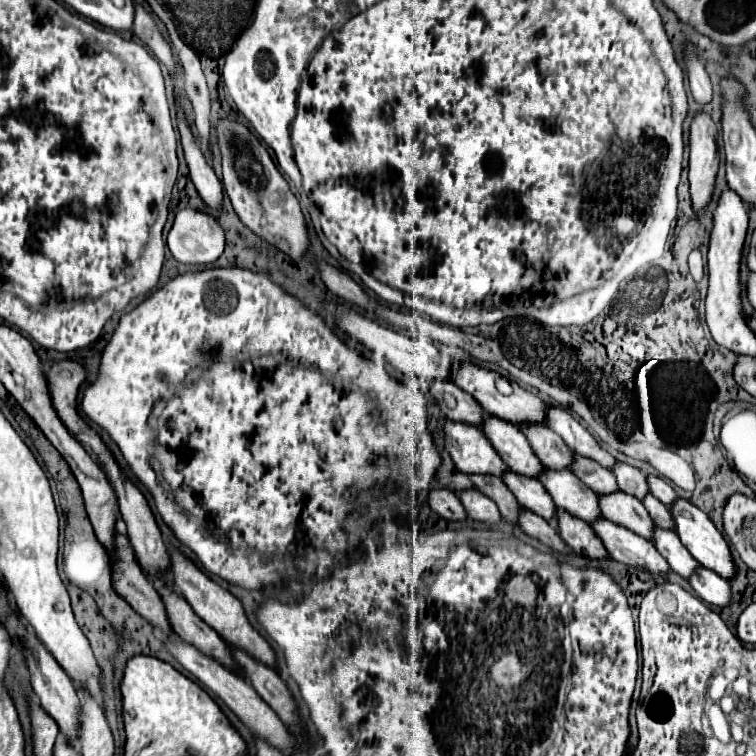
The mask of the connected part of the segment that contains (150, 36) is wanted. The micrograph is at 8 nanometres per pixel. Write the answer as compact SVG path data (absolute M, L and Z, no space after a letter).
M135 3L135 23L133 23L133 33L155 53L155 57L159 59L159 63L163 63L169 71L169 75L175 75L177 69L177 61L173 57L171 45L167 43L167 39L161 35L161 31L155 25L155 19L151 17L149 11L145 11L139 3Z

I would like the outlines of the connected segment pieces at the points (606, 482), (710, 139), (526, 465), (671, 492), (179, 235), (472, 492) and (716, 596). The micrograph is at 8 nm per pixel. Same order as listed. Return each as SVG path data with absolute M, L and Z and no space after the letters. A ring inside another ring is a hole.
M575 455L575 471L573 471L585 485L589 485L597 495L607 495L607 493L615 493L619 491L619 485L615 481L615 475L611 471L607 471L605 467L601 467L599 463Z
M699 113L691 123L691 147L689 147L689 185L691 203L699 213L703 211L715 189L719 171L719 149L717 149L717 125L707 113Z
M491 417L491 421L483 425L483 433L489 437L489 441L493 441L497 453L503 457L503 461L507 461L511 471L535 479L543 475L545 465L533 453L521 429L515 429L515 425L507 425L507 421L499 421L499 417Z
M647 477L649 479L649 489L651 489L651 493L661 501L661 503L665 503L667 507L669 505L673 505L675 501L677 501L677 493L675 493L675 489L669 485L669 483L665 483L663 479L659 479L659 477Z
M189 209L177 211L175 223L167 235L167 247L173 257L185 265L205 265L219 259L225 247L225 231L217 217ZM185 229L189 235L185 235Z
M469 489L469 491L461 491L459 499L463 501L467 513L471 519L481 521L481 523L499 523L501 521L501 513L495 505L495 501L491 501L487 495L483 495L477 489Z
M699 569L699 573L695 577L691 577L691 587L697 591L697 595L715 607L729 607L733 603L733 593L731 593L731 585L721 579L717 573L709 571L709 569Z

